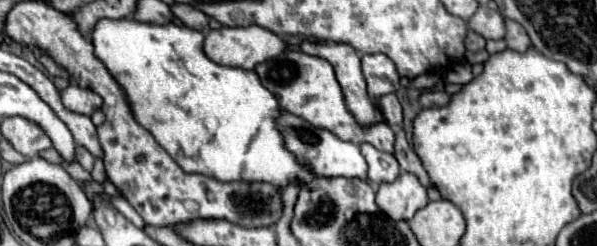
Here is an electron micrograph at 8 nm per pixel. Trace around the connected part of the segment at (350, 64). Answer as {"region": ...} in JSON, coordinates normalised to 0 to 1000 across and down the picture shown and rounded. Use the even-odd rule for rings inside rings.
{"region":[[[508,167],[504,207],[538,232],[554,256],[554,272],[561,280],[564,329],[575,362],[578,411],[605,508],[642,492],[642,476],[635,467],[628,435],[628,411],[615,386],[615,337],[608,329],[605,248],[601,248],[598,207],[588,183],[578,183],[578,175],[534,175],[531,183],[531,175]]]}

